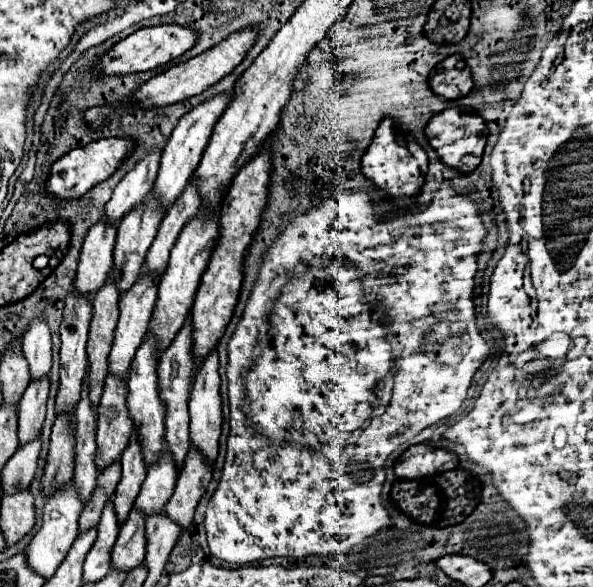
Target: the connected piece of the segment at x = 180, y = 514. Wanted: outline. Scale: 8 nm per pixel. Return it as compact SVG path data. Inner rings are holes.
M192 447L186 457L184 469L178 475L176 491L164 507L166 515L170 515L170 519L182 527L182 531L192 523L196 505L202 499L210 479L212 479L210 465L206 465L202 455Z

